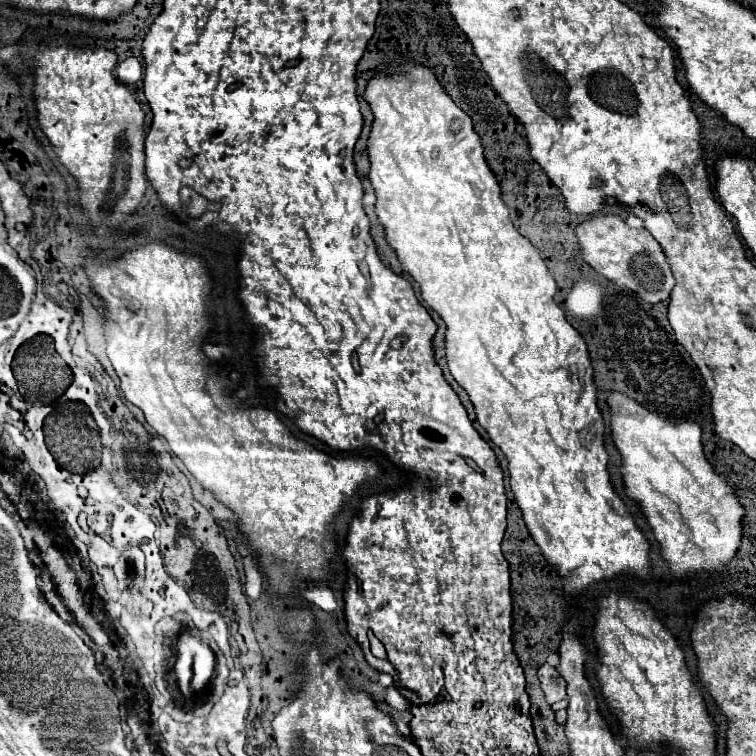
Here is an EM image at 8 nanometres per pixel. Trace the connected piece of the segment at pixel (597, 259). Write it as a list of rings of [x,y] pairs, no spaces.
[[[594,214],[574,228],[584,260],[604,278],[616,286],[638,294],[642,300],[656,304],[670,298],[674,288],[674,274],[662,246],[644,228],[630,228],[620,216]]]

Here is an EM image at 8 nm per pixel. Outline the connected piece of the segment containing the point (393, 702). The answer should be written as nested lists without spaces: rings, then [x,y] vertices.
[[[388,686],[388,690],[386,690],[386,704],[390,704],[394,710],[400,712],[400,704],[402,704],[402,700],[408,700],[408,698],[404,698],[394,686]]]

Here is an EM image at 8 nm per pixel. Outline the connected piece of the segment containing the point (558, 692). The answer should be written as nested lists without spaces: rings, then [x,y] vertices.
[[[548,662],[542,664],[542,668],[538,668],[538,678],[540,678],[548,704],[554,704],[554,702],[566,698],[566,682],[552,664],[548,664]]]

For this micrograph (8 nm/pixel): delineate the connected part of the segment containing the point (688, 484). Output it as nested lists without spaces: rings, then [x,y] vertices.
[[[610,394],[608,404],[612,410],[612,438],[624,460],[622,476],[626,494],[640,504],[648,524],[654,530],[656,540],[662,546],[664,560],[670,562],[672,574],[676,578],[684,578],[694,572],[724,570],[740,546],[740,520],[744,516],[744,508],[738,504],[734,490],[726,484],[722,476],[714,472],[712,464],[706,460],[700,442],[700,426],[694,422],[684,422],[678,426],[664,422],[654,412],[648,412],[646,408],[622,394]]]

